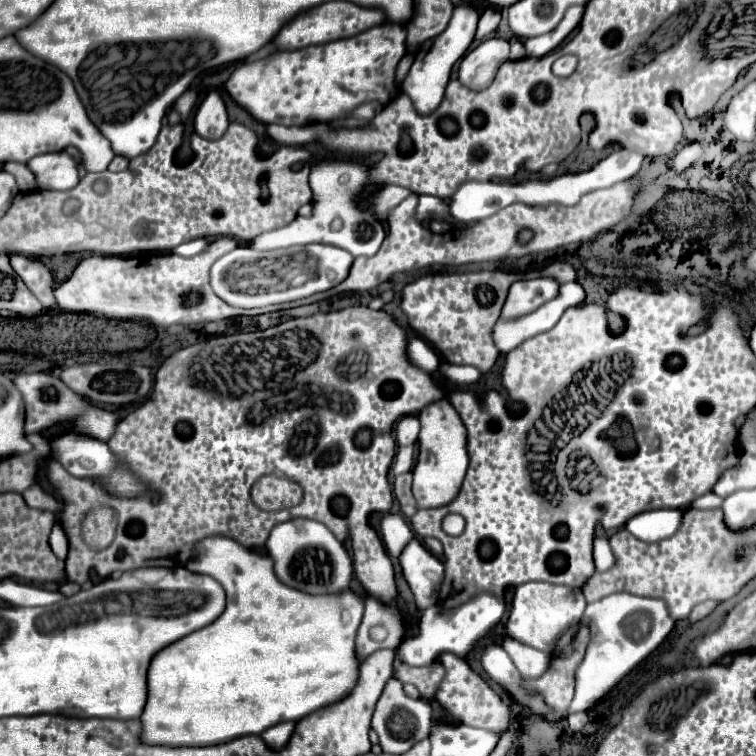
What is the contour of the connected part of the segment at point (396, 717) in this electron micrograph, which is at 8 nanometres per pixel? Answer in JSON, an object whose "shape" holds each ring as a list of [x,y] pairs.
{"shape":[[[396,678],[388,680],[388,684],[386,684],[378,704],[376,704],[374,718],[372,718],[372,728],[378,734],[382,752],[386,752],[386,754],[404,754],[416,742],[420,742],[422,738],[428,738],[428,730],[430,730],[428,716],[430,716],[430,722],[432,722],[432,708],[426,700],[408,698],[402,690],[402,684]]]}

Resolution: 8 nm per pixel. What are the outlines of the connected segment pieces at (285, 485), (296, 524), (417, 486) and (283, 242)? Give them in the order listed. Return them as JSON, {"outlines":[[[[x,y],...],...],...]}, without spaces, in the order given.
{"outlines":[[[[266,474],[252,486],[252,502],[266,512],[292,508],[302,500],[302,488],[284,476]]],[[[308,518],[282,522],[274,526],[266,548],[274,558],[276,576],[296,590],[302,590],[306,594],[334,594],[348,590],[350,586],[352,558],[348,556],[342,542],[338,542],[336,536],[322,522]]],[[[440,400],[426,406],[418,418],[422,430],[418,438],[418,462],[412,470],[412,492],[418,502],[418,508],[440,508],[444,504],[450,504],[458,496],[468,468],[466,428],[448,400]]],[[[318,160],[311,164],[309,185],[312,190],[312,216],[306,220],[294,220],[290,226],[260,234],[250,242],[258,250],[290,248],[298,244],[330,244],[348,250],[354,256],[374,256],[386,236],[384,226],[370,214],[370,210],[360,208],[358,196],[372,184],[370,166],[358,160]]]]}

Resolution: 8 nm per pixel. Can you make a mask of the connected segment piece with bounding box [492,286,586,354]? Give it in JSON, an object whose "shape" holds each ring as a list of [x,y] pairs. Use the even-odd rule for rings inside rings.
{"shape":[[[566,286],[566,288],[562,288],[562,296],[546,302],[544,306],[540,306],[538,310],[534,310],[522,318],[512,318],[512,320],[498,318],[498,322],[494,324],[494,330],[492,330],[496,348],[502,354],[508,354],[516,346],[520,346],[524,340],[550,330],[560,320],[560,314],[568,306],[578,306],[584,302],[584,298],[586,298],[584,288]],[[564,292],[570,292],[570,294],[564,294]],[[572,292],[576,292],[576,294],[572,294]]]}

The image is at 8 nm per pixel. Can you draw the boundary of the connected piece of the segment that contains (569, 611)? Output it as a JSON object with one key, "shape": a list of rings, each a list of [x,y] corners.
{"shape":[[[528,582],[516,588],[510,618],[506,622],[506,632],[510,638],[532,646],[542,652],[552,652],[560,636],[576,622],[580,622],[586,608],[582,590],[570,586],[558,586],[550,582]]]}

